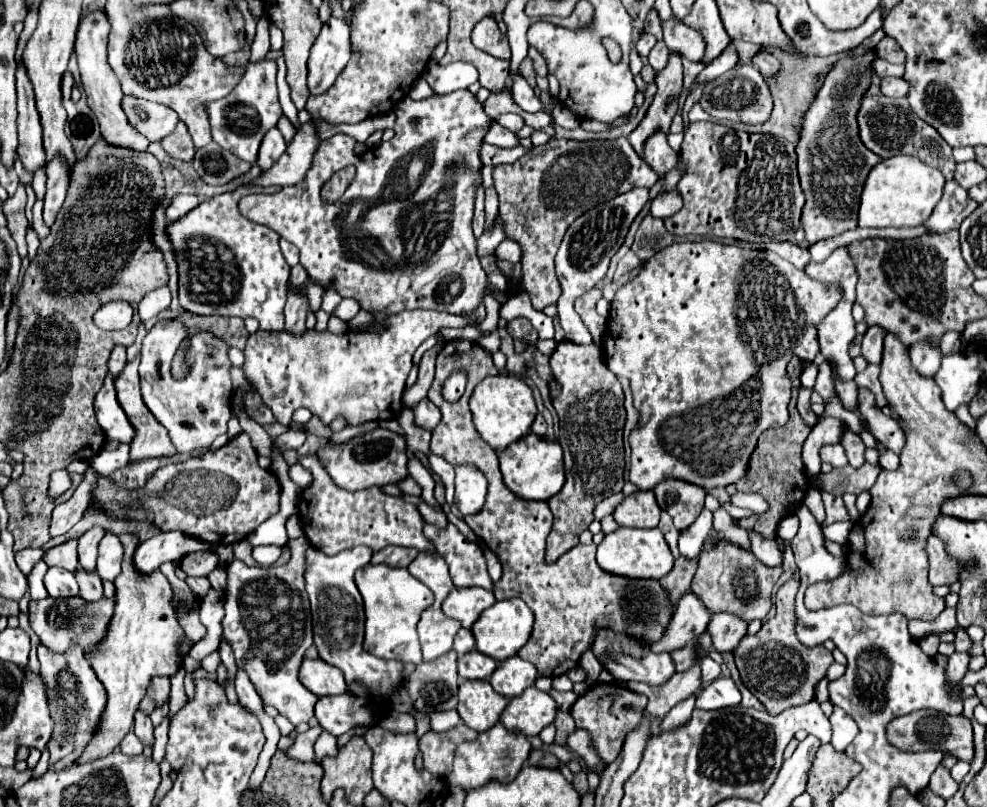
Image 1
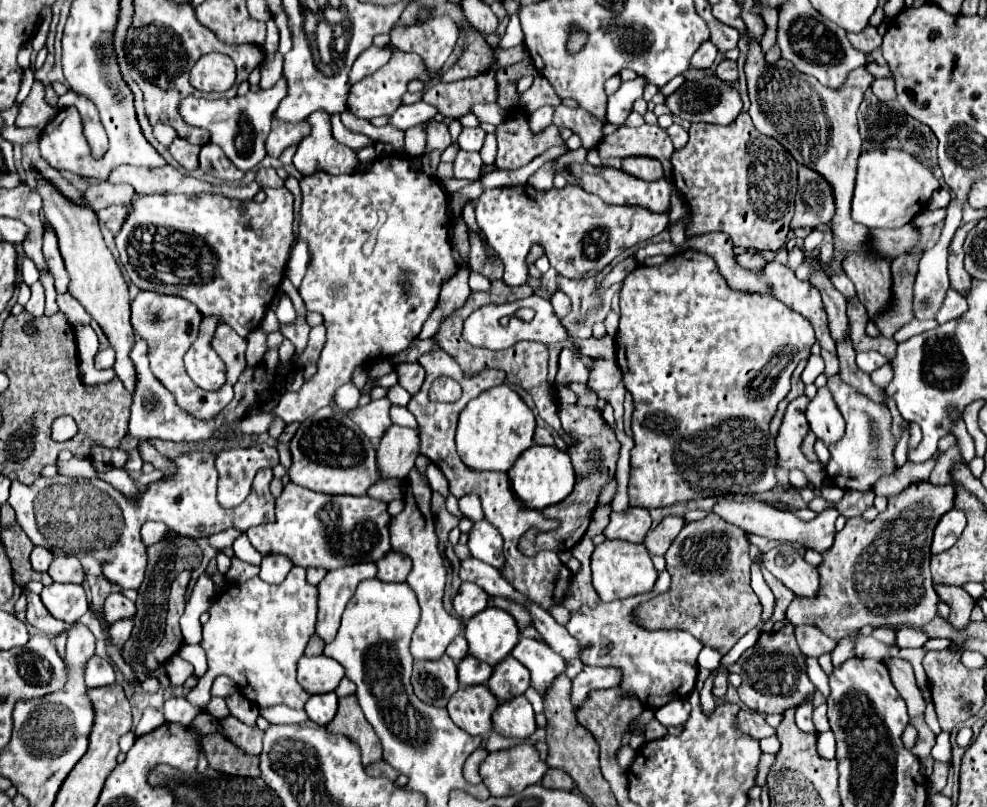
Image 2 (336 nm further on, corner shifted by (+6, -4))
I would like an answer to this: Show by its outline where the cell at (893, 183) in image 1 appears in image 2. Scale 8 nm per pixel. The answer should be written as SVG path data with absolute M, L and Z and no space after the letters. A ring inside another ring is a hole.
M888 148L862 152L852 198L852 220L866 228L900 228L926 208L932 192L938 188L938 178L904 150Z

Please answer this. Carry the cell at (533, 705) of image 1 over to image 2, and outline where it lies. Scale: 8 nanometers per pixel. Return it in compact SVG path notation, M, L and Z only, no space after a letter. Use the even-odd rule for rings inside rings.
M516 696L508 702L502 702L492 714L492 728L508 738L528 738L536 730L534 710L526 696Z

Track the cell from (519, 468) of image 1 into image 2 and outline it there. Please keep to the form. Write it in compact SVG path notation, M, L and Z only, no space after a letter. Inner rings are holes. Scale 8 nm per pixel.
M538 444L530 446L518 456L518 460L514 462L514 468L508 472L508 478L518 500L524 506L534 510L544 510L546 506L562 502L572 492L576 482L570 456L558 450L556 446L538 446Z

